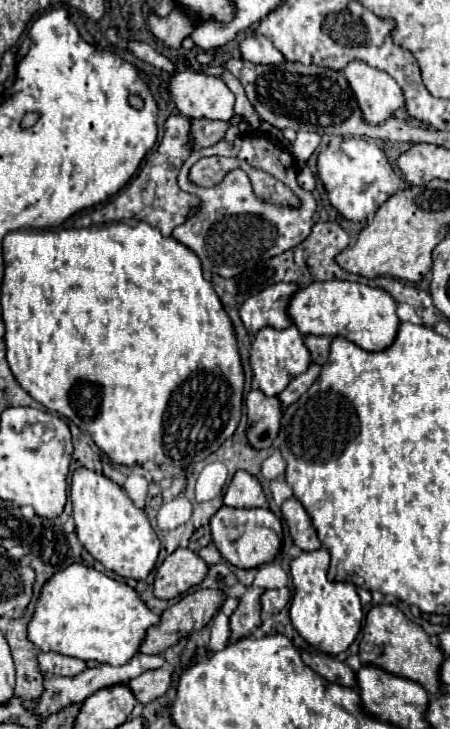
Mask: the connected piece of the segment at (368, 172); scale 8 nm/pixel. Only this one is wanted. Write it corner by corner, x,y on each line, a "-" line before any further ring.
345,139
339,147
329,145
323,149
317,157
317,175
325,185
331,207
353,223
367,221
369,215
403,187
401,177
389,163
385,151
365,139

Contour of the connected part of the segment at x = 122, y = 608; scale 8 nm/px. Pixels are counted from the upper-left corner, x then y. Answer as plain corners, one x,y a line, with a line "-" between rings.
75,563
45,583
29,623
29,639
41,651
57,651
83,661
95,659
99,663
125,665
139,651
147,629
159,621
161,617
143,603
133,587
93,567

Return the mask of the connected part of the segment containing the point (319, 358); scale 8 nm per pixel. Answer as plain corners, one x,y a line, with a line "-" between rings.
307,335
305,337
305,345
311,351
313,363
323,365
325,359
329,357
329,345
331,345
331,337
317,337
317,335

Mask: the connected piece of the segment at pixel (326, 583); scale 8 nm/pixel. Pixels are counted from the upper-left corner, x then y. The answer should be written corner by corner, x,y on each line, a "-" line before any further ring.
323,547
317,551
305,551
291,563
291,579
293,579
293,599
289,607
291,623
297,633
317,651
327,655
339,655
345,651
357,637
361,629
363,609
353,583
335,583
327,579
329,569
329,551

